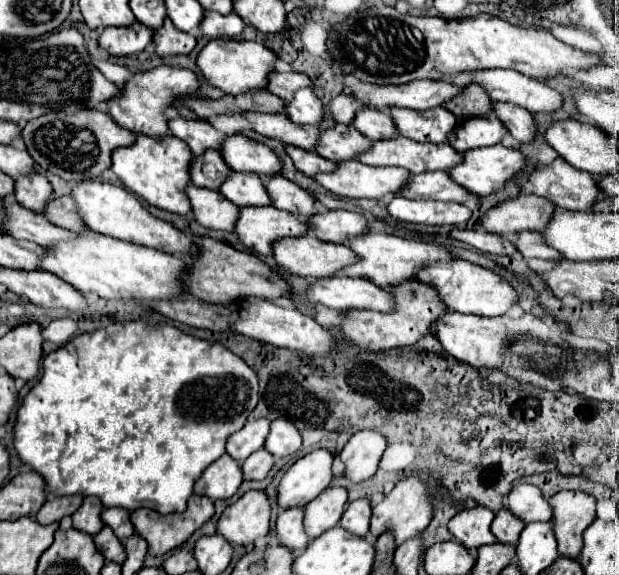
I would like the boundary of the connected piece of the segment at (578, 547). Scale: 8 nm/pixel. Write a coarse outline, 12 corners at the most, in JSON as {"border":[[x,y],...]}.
{"border":[[582,491],[554,493],[550,523],[558,553],[578,559],[596,499]]}

